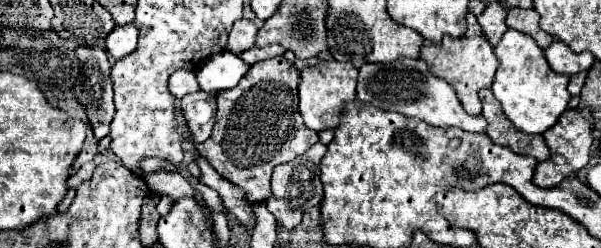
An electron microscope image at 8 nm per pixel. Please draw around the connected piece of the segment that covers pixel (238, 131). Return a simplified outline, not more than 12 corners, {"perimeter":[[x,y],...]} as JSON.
{"perimeter":[[286,57],[218,93],[200,153],[250,203],[318,143]]}

